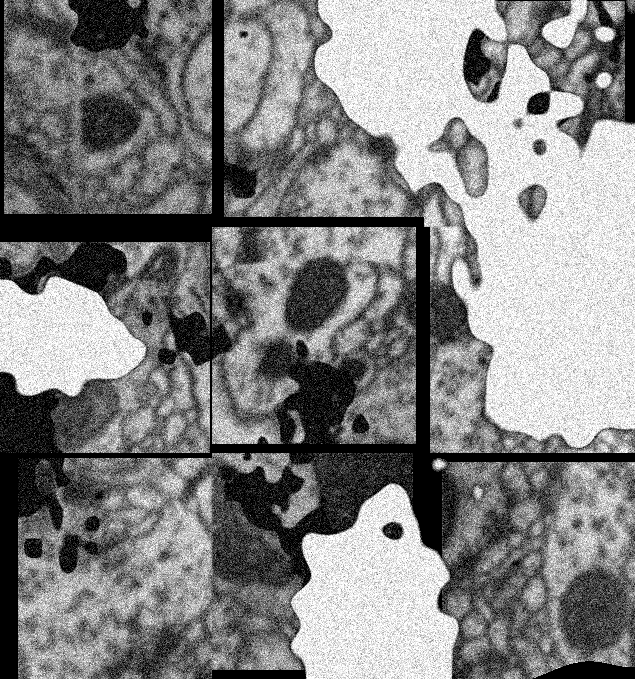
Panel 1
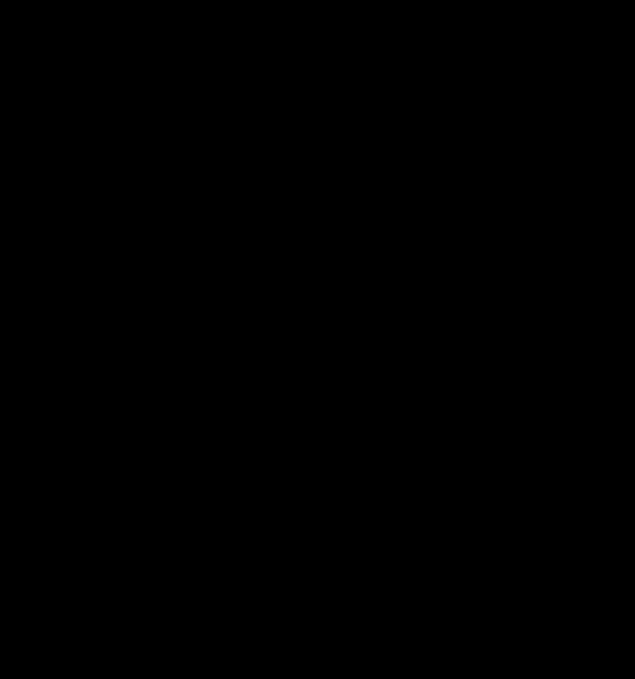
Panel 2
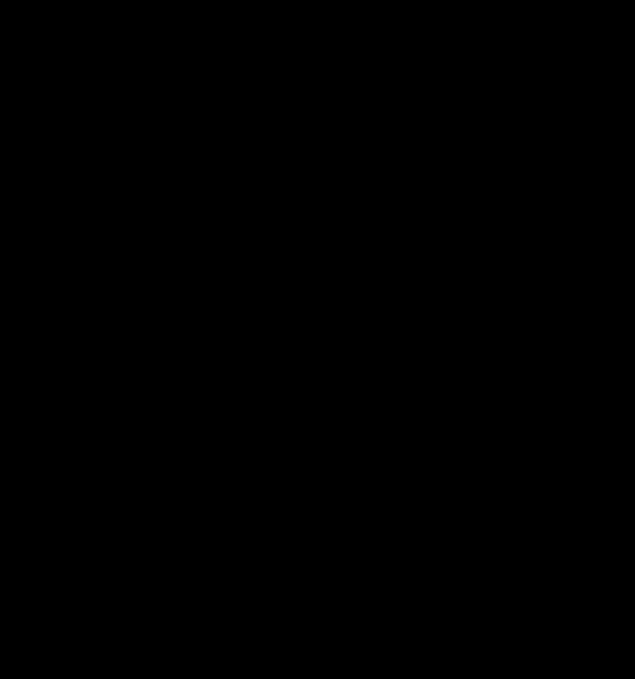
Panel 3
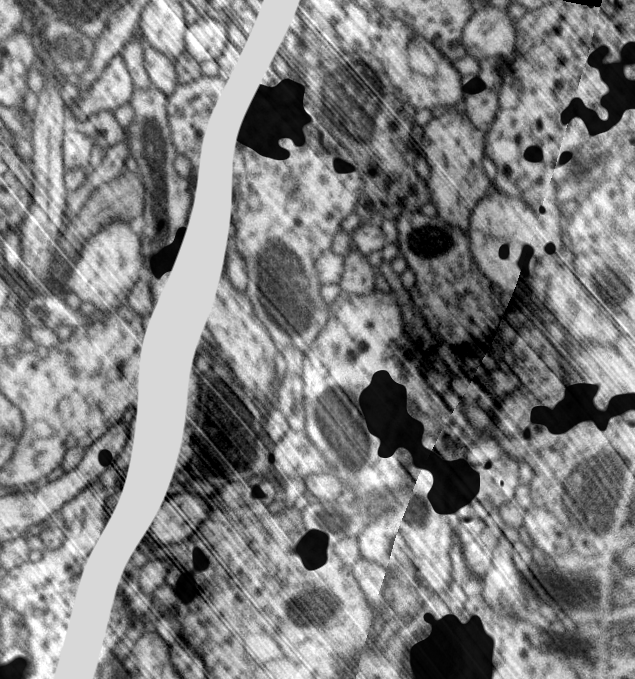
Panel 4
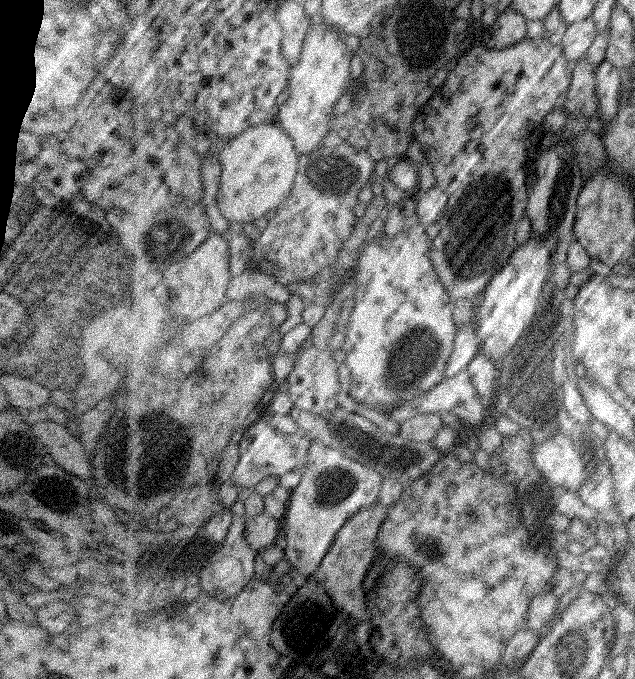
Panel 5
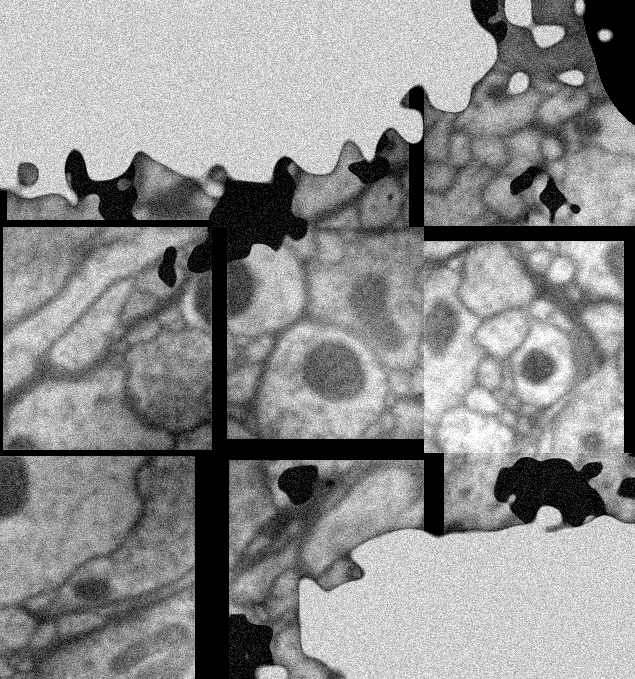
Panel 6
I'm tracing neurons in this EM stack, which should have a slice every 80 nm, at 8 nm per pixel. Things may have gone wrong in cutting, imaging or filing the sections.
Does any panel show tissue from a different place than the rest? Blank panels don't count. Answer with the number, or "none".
6

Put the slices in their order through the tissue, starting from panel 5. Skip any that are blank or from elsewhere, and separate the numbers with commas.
5, 4, 1

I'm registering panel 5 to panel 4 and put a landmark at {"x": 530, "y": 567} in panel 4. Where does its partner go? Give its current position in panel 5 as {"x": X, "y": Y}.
{"x": 211, "y": 535}

